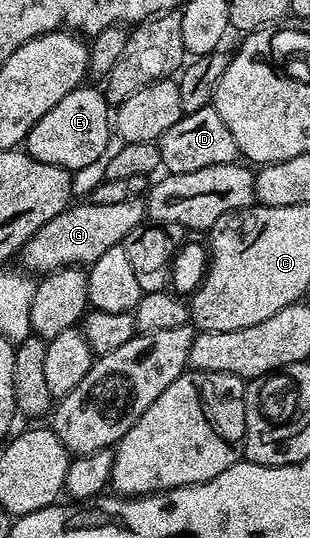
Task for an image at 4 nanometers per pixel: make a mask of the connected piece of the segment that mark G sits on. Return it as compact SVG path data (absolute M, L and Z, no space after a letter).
M141 198L104 205L93 201L78 201L45 223L26 242L20 252L21 266L27 272L49 273L61 267L76 267L94 263L108 249L125 244L128 233L147 218L146 205Z

